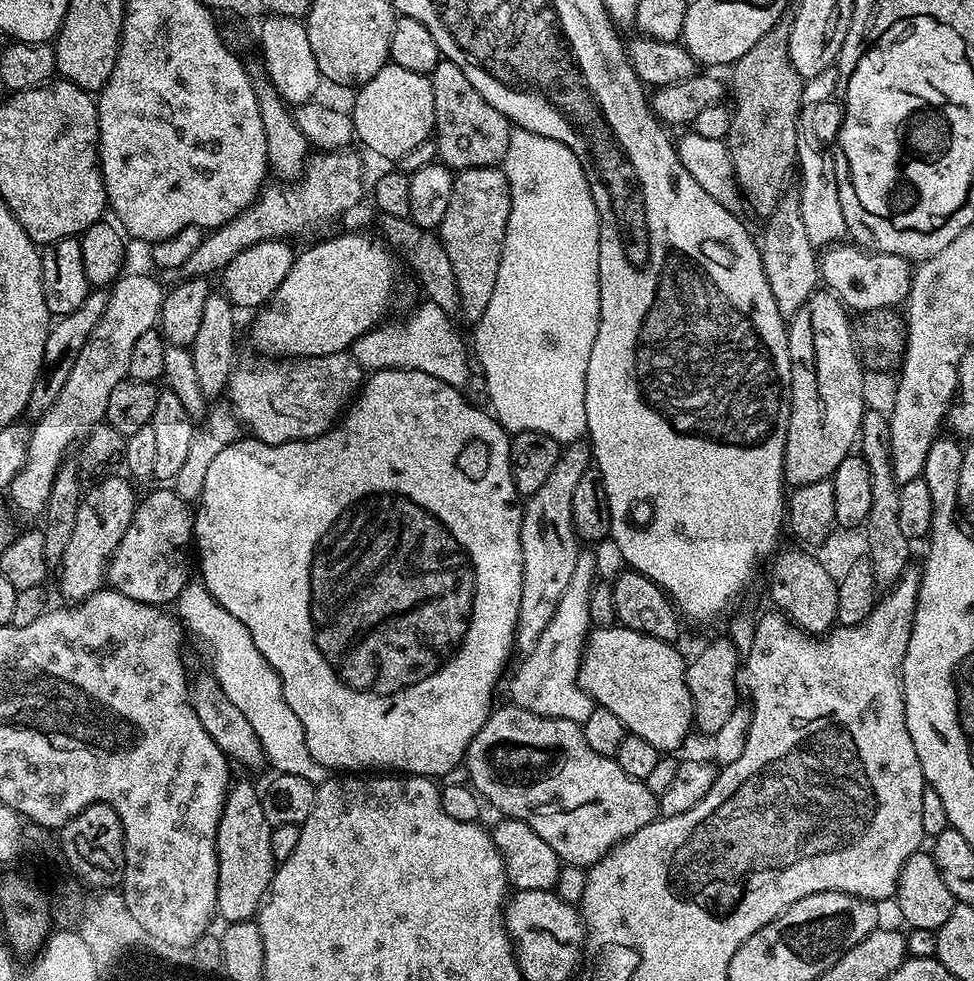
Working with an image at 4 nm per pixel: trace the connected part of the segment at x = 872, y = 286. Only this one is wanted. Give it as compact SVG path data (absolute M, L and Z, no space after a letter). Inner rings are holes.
M837 242L823 249L819 261L823 287L853 313L875 314L892 310L895 304L900 306L907 301L912 288L914 268L903 256L870 252L851 242Z

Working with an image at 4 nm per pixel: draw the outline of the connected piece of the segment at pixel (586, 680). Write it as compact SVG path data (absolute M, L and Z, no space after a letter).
M623 626L593 627L589 631L588 645L584 647L584 657L580 660L580 669L577 672L580 689L599 707L610 710L610 714L614 714L614 718L622 722L625 733L643 738L662 754L675 753L675 748L687 738L688 731L693 731L694 728L692 699L688 683L684 681L686 656L676 647L675 643Z

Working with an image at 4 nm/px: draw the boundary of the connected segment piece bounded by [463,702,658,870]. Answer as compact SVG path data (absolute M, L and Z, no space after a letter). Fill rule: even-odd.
M505 703L505 708L497 707L488 715L486 722L482 726L482 730L478 730L478 734L474 734L474 738L470 742L468 752L464 756L463 767L468 768L467 783L475 788L477 793L485 801L488 800L501 813L504 818L521 820L526 822L526 826L530 826L530 830L534 830L534 834L538 834L538 838L542 838L542 842L546 842L546 846L550 846L550 850L554 850L560 855L564 864L573 864L582 869L589 869L611 850L612 845L619 844L620 841L628 836L633 836L638 830L649 827L653 823L652 819L658 816L658 798L644 784L643 780L638 778L630 778L630 774L626 774L626 770L622 770L622 766L618 766L616 759L610 756L603 756L594 750L590 750L590 746L584 737L584 729L574 720L564 720L563 718L554 718L553 716L539 716L525 708L517 708L515 704Z

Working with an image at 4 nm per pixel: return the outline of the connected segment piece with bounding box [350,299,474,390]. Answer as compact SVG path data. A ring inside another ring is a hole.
M425 299L423 303L417 306L405 324L398 325L393 332L385 326L377 326L362 334L362 338L352 344L350 354L368 374L391 368L418 370L422 374L430 374L430 378L438 378L464 390L474 375L474 369L468 365L468 348L459 330L452 325L453 317L448 316L438 302Z

